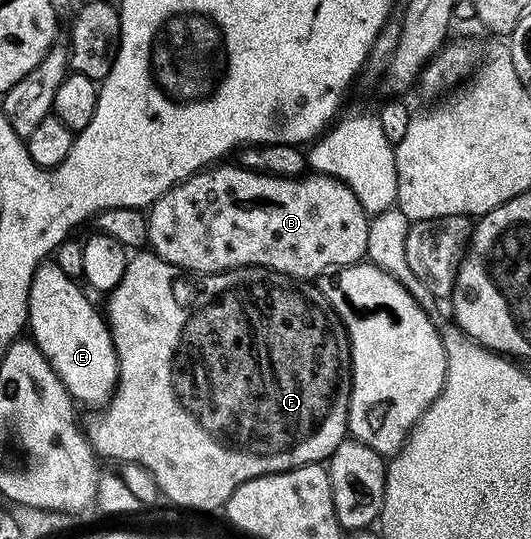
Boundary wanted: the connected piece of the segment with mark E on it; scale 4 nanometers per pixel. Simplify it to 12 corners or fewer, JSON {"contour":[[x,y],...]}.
{"contour":[[39,265],[28,333],[75,402],[118,386],[105,316]]}

